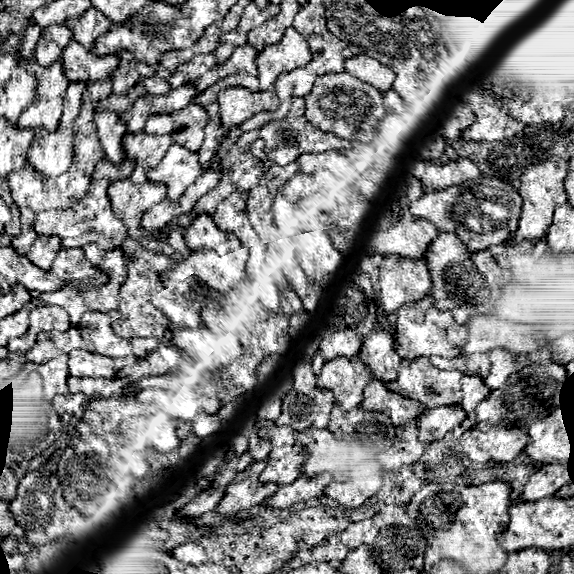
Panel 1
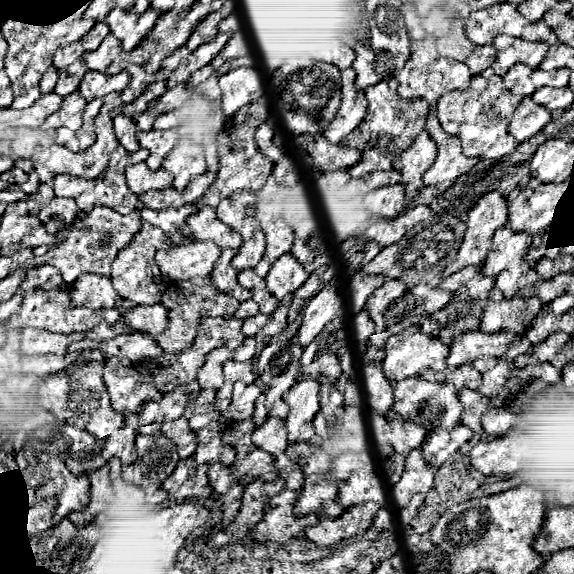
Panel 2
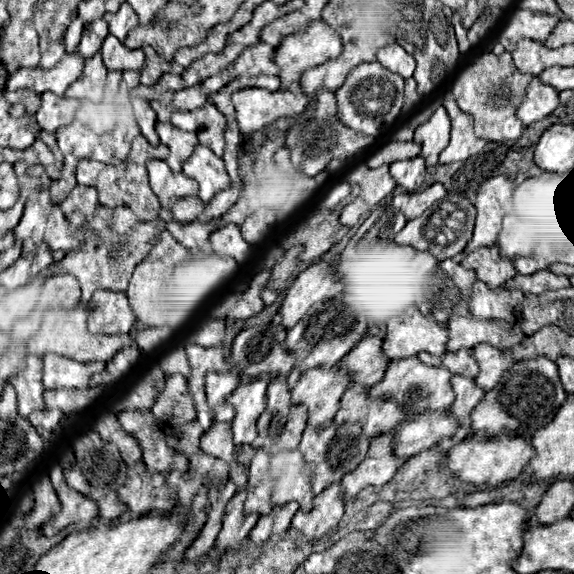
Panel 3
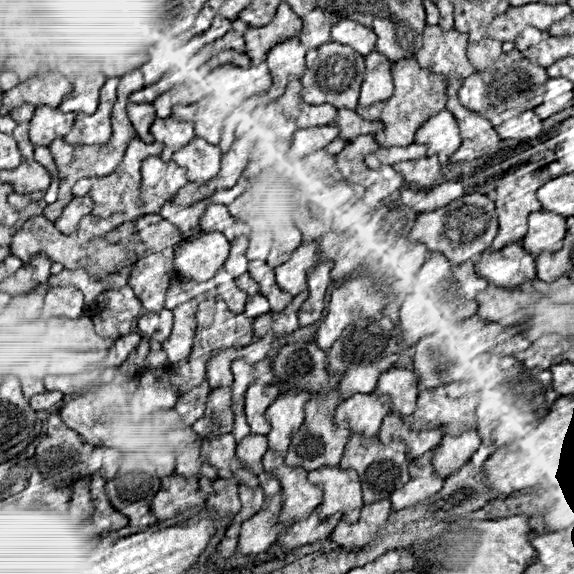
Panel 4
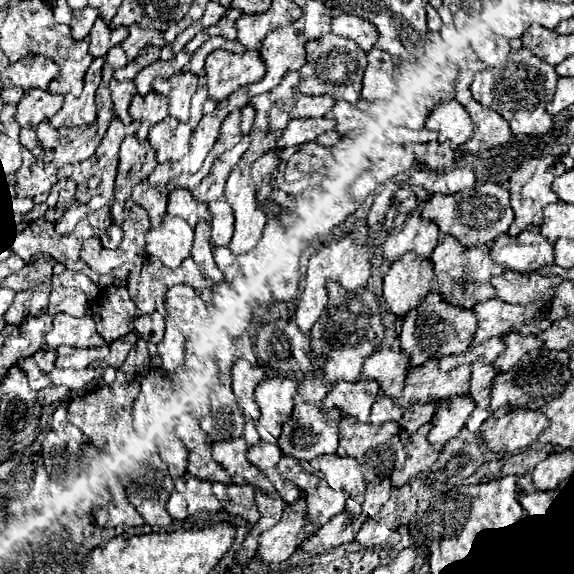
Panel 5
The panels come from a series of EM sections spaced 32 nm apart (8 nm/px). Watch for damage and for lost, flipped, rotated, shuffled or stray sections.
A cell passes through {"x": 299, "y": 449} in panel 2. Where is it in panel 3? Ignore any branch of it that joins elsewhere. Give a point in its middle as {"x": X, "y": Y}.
{"x": 259, "y": 494}

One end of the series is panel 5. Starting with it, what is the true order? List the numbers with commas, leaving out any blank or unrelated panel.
5, 4, 1, 3, 2

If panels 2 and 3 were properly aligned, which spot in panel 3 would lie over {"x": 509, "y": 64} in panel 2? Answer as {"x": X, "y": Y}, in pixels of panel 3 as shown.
{"x": 518, "y": 39}

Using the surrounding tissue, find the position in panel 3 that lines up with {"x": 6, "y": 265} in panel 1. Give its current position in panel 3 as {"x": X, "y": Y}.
{"x": 38, "y": 214}

